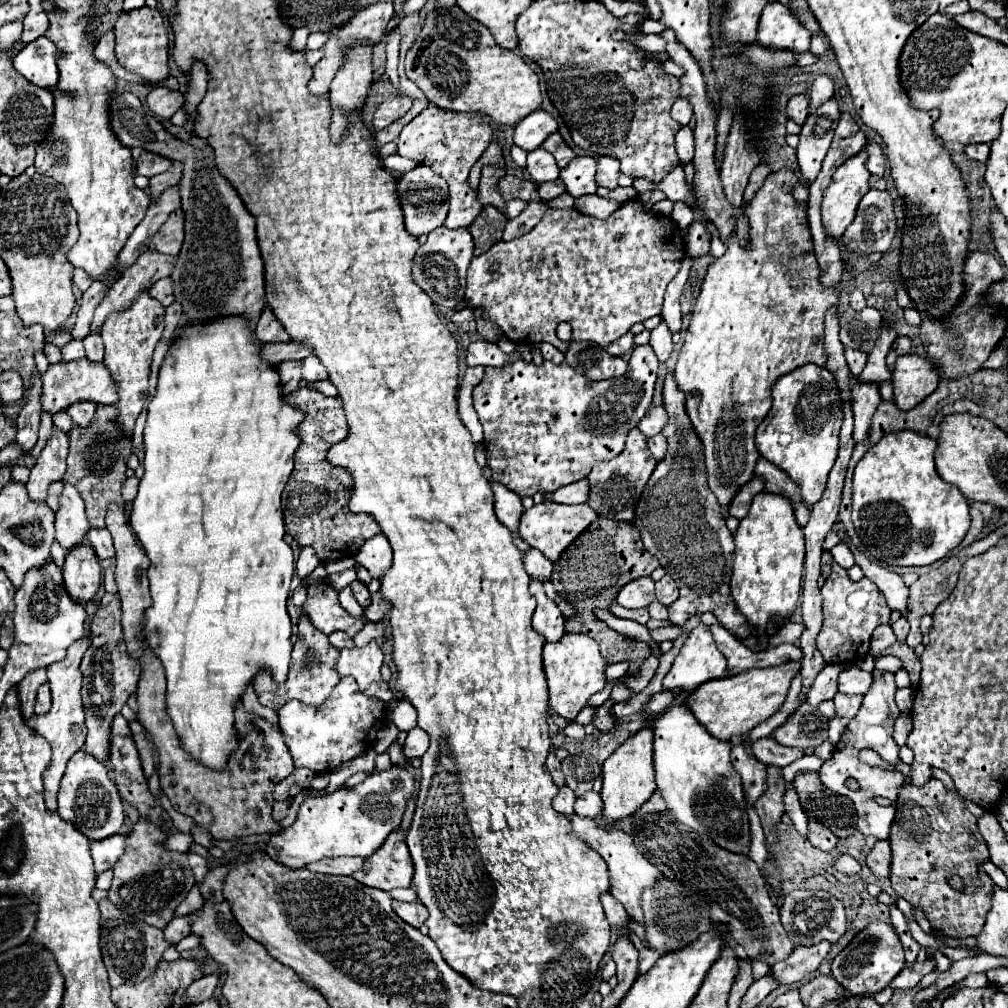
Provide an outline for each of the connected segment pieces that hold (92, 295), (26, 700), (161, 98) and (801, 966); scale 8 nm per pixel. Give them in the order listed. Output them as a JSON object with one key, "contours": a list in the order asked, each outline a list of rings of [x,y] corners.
{"contours":[[[[92,282],[92,286],[84,292],[82,296],[82,304],[80,304],[80,310],[78,310],[78,318],[76,318],[76,324],[72,326],[72,338],[84,338],[84,334],[88,334],[88,328],[90,328],[90,320],[94,316],[94,310],[96,306],[100,304],[100,300],[104,298],[108,290],[104,290],[104,286],[100,282]]],[[[38,670],[28,674],[20,684],[18,684],[18,694],[20,694],[20,702],[22,702],[22,716],[24,720],[28,720],[34,714],[34,700],[36,700],[36,690],[40,688],[40,684],[46,682],[46,670]]],[[[152,88],[146,102],[154,114],[158,114],[160,118],[170,118],[178,108],[182,108],[184,96],[168,88]]],[[[820,942],[816,946],[798,946],[784,962],[776,962],[776,966],[770,968],[770,976],[776,978],[778,986],[796,984],[810,972],[818,970],[828,950],[830,950],[828,942]]]]}

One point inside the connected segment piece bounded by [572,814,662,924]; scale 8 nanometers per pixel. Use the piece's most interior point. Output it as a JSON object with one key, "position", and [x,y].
{"position":[630,872]}

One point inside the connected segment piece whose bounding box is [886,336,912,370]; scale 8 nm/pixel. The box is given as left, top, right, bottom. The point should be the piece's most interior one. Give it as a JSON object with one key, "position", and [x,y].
{"position":[902,346]}

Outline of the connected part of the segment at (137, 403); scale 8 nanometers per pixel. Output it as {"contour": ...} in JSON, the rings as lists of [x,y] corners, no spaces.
{"contour":[[[142,292],[138,300],[124,314],[110,314],[110,318],[102,326],[102,340],[106,346],[104,366],[110,370],[112,380],[118,384],[118,404],[116,404],[116,424],[130,436],[134,430],[134,422],[144,410],[144,402],[148,398],[148,378],[152,352],[164,330],[164,308],[158,300],[154,300],[148,292]]]}

